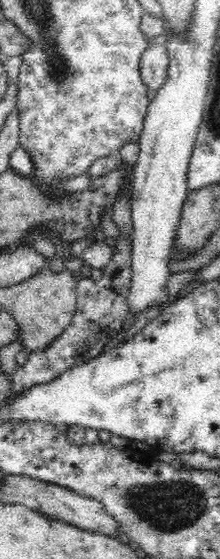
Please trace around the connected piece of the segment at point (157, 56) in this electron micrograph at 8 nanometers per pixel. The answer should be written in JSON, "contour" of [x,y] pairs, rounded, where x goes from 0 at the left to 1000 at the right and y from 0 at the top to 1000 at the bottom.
{"contour":[[[677,81],[645,95],[636,132],[645,147],[682,163],[714,163],[755,143],[768,100],[755,81]]]}

